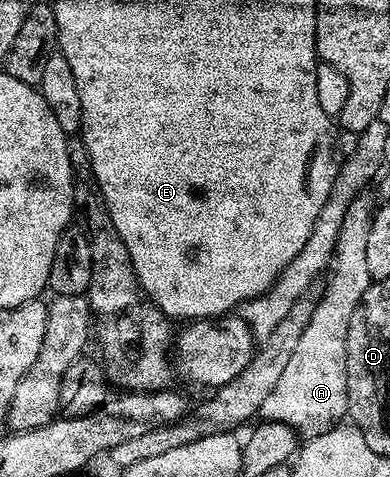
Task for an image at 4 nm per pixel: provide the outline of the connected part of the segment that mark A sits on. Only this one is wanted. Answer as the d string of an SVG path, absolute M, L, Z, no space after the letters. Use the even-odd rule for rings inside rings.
M357 196L349 204L333 259L327 268L329 278L325 281L325 294L316 298L311 323L303 327L303 335L283 370L279 383L275 383L271 395L267 395L267 399L263 399L261 404L260 416L264 420L287 423L287 427L291 427L305 439L323 435L349 412L347 329L351 315L355 315L355 307L371 283L367 271L367 231L371 220L371 205L369 209L369 201L365 197Z

